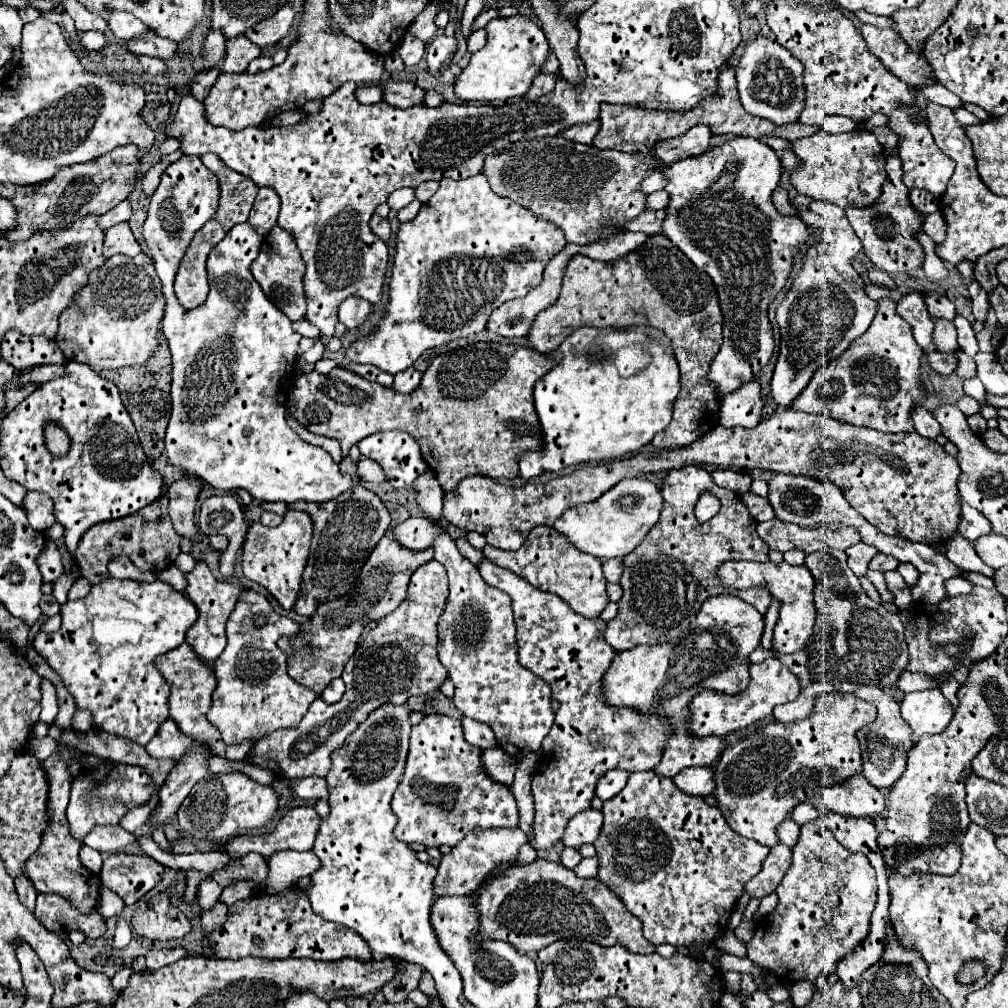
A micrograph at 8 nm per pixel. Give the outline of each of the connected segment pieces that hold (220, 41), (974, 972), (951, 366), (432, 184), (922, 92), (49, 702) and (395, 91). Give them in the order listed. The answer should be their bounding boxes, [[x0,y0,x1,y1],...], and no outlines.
[[203,31,225,69],[959,963,985,983],[929,351,957,375],[415,181,439,203],[913,83,961,111],[39,679,59,723],[383,81,425,107]]

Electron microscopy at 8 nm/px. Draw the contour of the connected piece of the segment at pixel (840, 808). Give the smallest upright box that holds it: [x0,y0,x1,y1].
[819,775,885,819]

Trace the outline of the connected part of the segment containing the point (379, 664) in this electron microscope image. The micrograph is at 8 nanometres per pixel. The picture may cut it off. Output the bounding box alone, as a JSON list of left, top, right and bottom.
[243,559,449,779]

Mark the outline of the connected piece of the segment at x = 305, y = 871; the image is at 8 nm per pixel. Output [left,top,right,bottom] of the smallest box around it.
[263,851,321,893]

